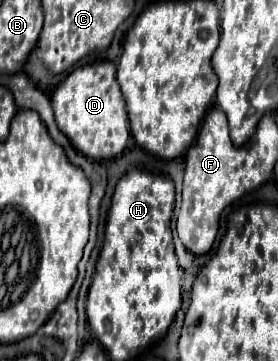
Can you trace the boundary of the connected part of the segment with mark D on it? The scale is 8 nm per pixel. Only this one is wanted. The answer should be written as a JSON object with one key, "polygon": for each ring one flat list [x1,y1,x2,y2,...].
{"polygon":[[111,61,91,63,75,69,53,93,51,105,59,131,67,135,73,147,95,161,121,155,129,141,127,105,117,83,117,67]]}

